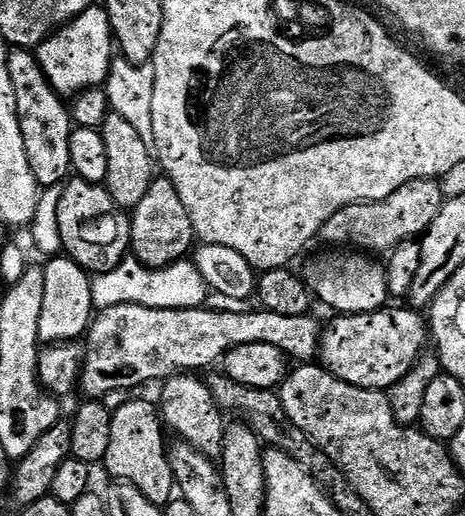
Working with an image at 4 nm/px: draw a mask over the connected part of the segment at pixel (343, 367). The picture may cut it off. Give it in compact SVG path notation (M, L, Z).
M404 305L392 306L379 311L369 311L367 315L337 314L335 316L336 320L329 327L327 324L320 336L320 354L318 359L324 370L350 385L361 387L362 389L370 389L371 391L387 392L389 387L400 382L402 377L406 377L406 373L410 373L410 369L415 365L417 359L425 354L426 347L424 347L424 342L426 344L429 342L430 327L426 322L425 316L424 319L420 316L423 314L419 310L409 309Z

